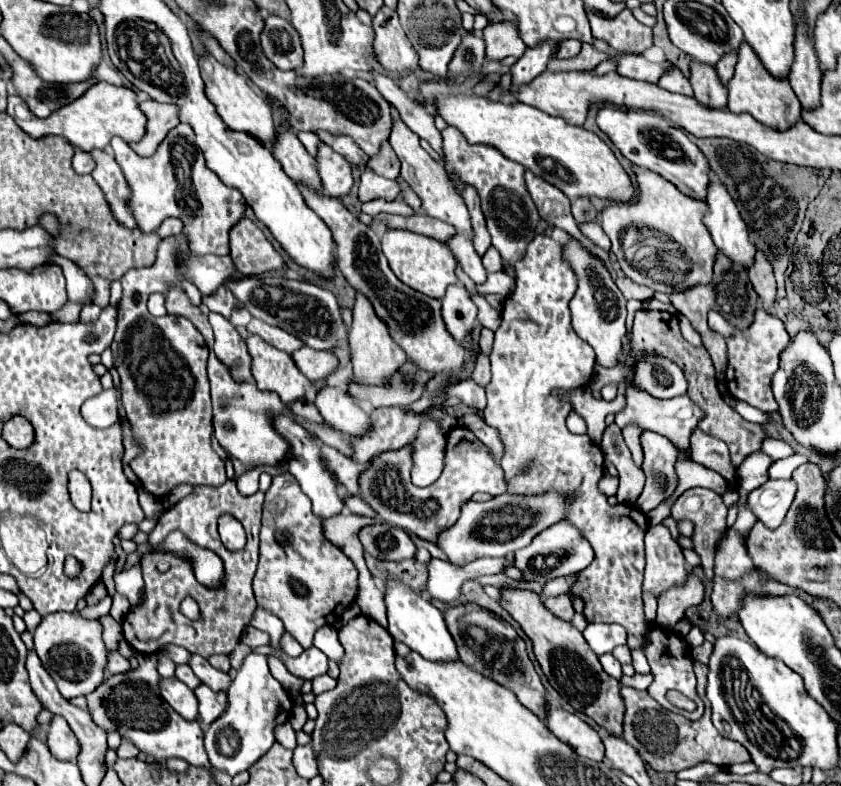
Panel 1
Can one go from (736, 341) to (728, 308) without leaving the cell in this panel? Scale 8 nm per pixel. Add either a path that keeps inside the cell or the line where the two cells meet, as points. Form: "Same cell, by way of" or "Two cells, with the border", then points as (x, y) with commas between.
Two cells, with the border (708, 325), (708, 313), (715, 311), (721, 314), (731, 326), (738, 328), (738, 331), (746, 331), (753, 324), (758, 307)

